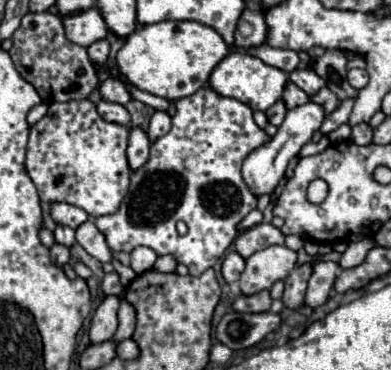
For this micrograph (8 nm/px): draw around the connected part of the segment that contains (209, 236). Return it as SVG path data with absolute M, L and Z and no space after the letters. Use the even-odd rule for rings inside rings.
M209 85L201 87L191 97L179 99L175 105L177 113L173 115L171 131L151 143L147 165L131 173L129 195L121 201L115 213L97 217L95 225L105 235L111 251L131 253L135 247L145 245L151 247L157 255L175 255L179 263L189 267L191 275L199 275L221 259L237 235L235 225L255 209L257 197L247 189L241 177L241 165L253 149L269 141L269 135L255 125L253 111L247 105L215 93ZM177 221L187 223L189 231L185 237L177 235Z

